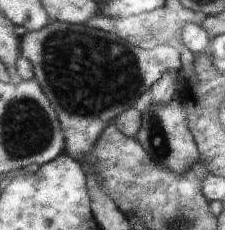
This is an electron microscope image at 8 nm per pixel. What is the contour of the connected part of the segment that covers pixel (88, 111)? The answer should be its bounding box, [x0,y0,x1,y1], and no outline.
[22,21,181,163]

